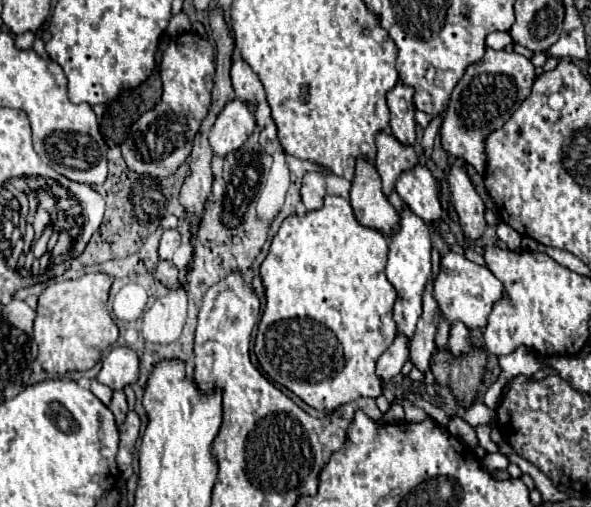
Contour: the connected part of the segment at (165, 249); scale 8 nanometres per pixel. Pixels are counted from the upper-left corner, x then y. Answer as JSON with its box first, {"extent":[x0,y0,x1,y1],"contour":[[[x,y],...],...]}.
{"extent":[160,228,180,260],"contour":[[[166,228],[160,238],[160,258],[172,260],[178,246],[180,246],[180,232],[176,228]]]}

